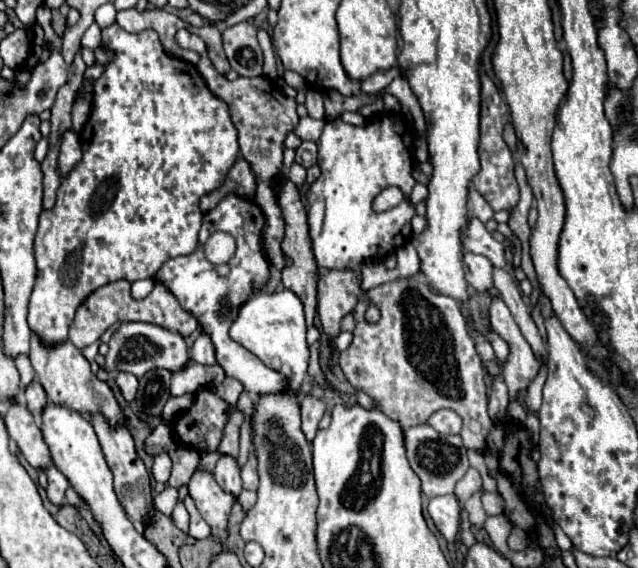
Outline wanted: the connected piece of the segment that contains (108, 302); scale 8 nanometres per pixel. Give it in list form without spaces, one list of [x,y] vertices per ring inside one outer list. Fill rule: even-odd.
[[[116,280],[116,282],[110,282],[102,288],[98,288],[96,292],[92,292],[86,298],[86,302],[76,310],[76,318],[70,326],[70,340],[74,342],[74,346],[86,348],[92,342],[96,342],[104,334],[104,330],[110,328],[116,320],[150,322],[150,324],[162,326],[162,328],[176,332],[176,334],[182,334],[182,336],[190,336],[198,328],[196,318],[192,314],[188,314],[186,310],[182,310],[182,306],[178,304],[178,300],[172,294],[170,294],[170,306],[168,306],[168,290],[160,282],[156,282],[150,296],[146,296],[144,300],[134,300],[130,294],[130,282],[128,280]]]

